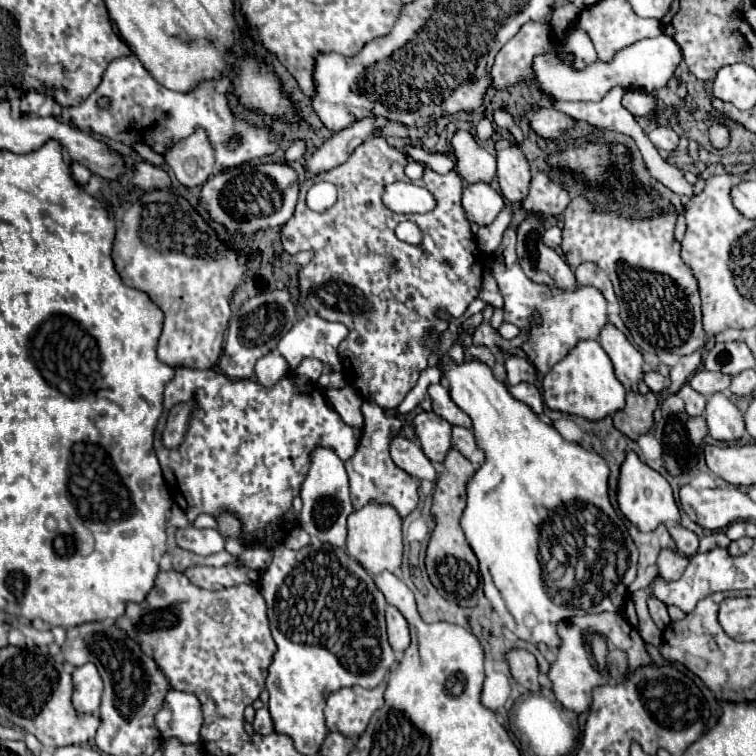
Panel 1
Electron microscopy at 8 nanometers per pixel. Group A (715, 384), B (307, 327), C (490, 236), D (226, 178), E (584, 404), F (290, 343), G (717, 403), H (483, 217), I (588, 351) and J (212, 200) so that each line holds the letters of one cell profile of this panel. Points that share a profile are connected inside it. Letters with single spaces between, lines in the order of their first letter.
A
B F
C
D J
E I
G
H

